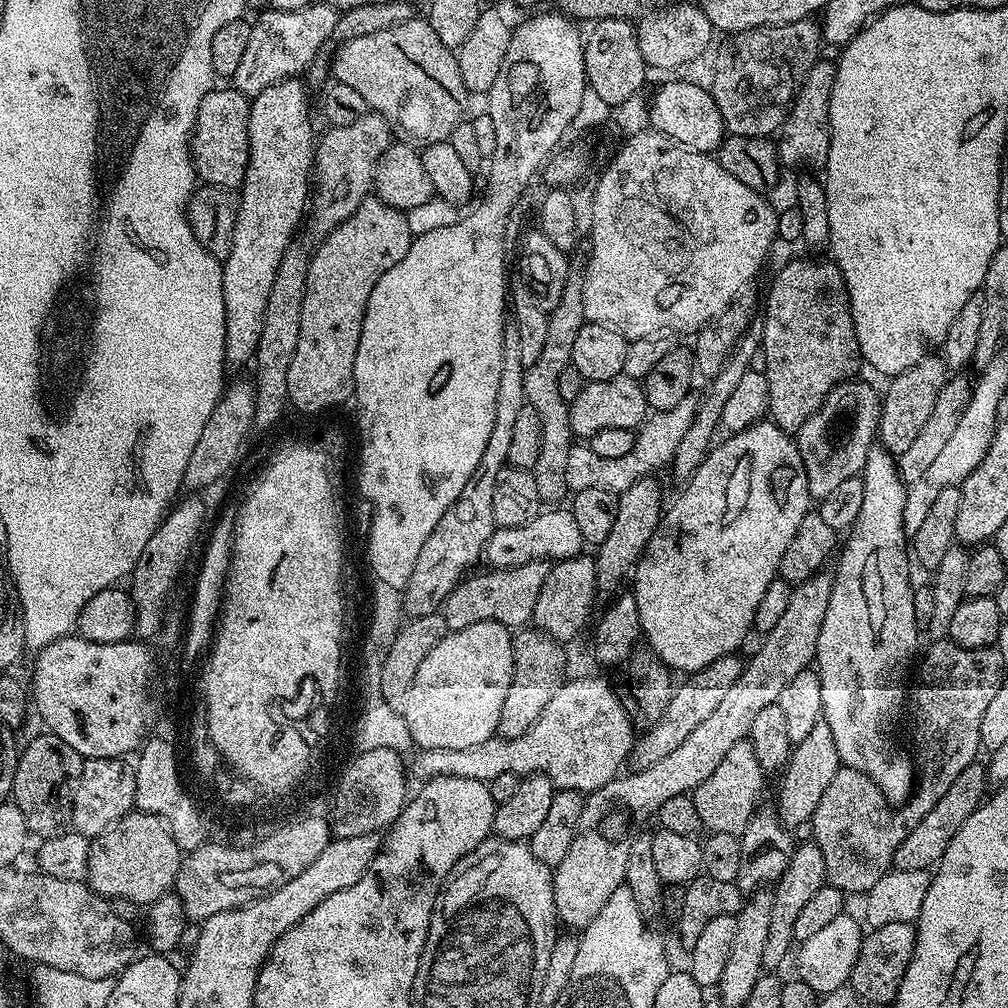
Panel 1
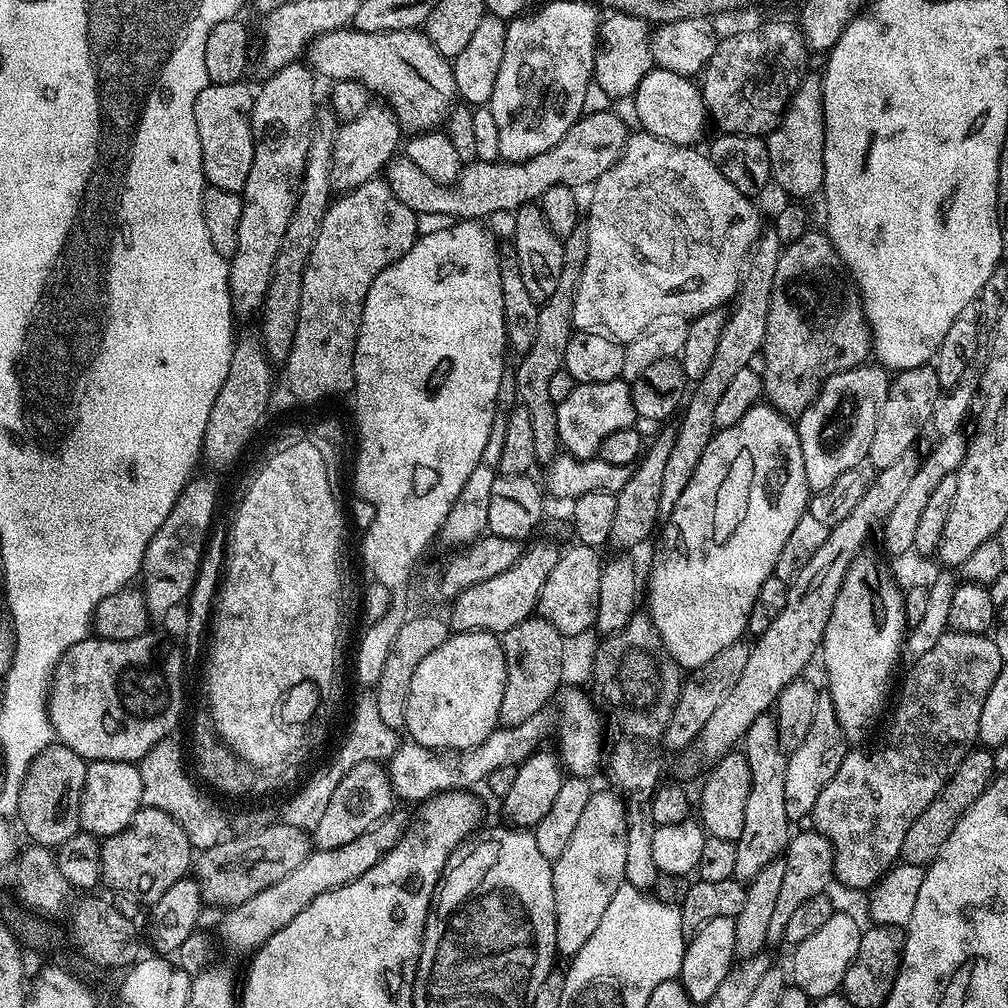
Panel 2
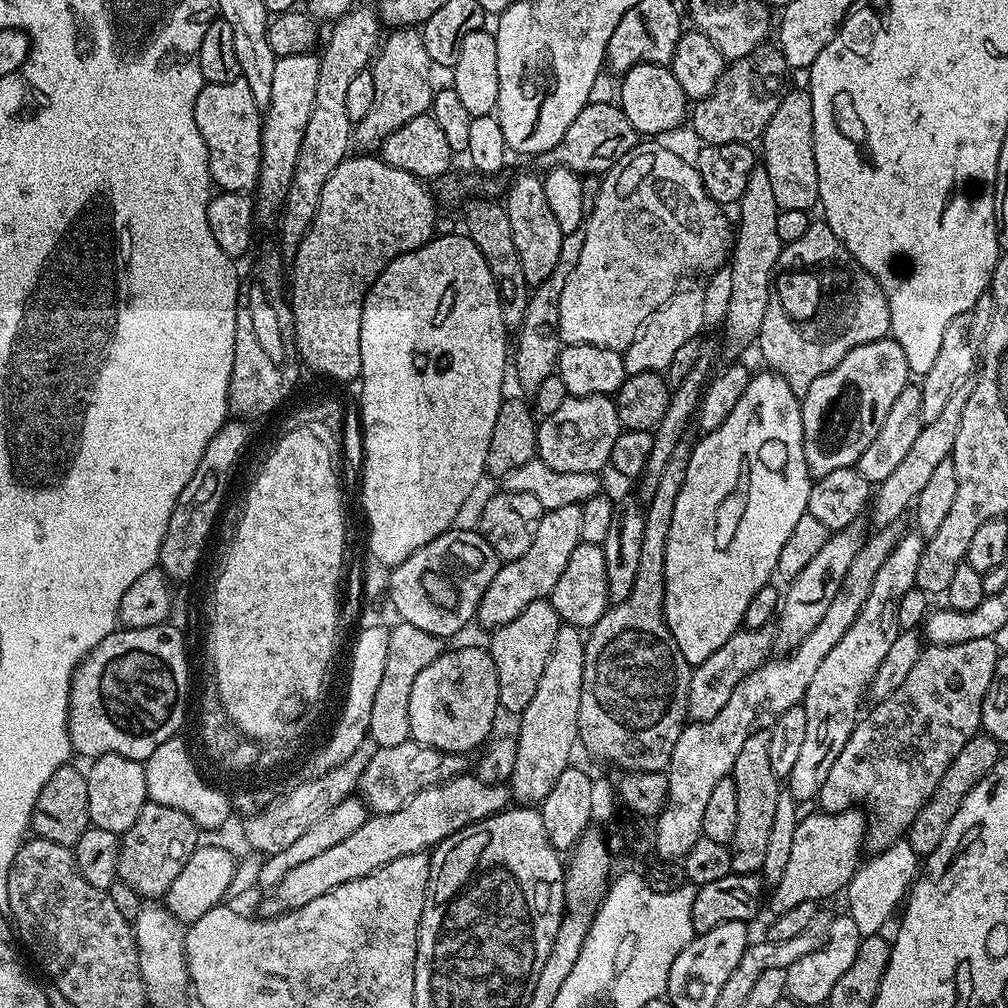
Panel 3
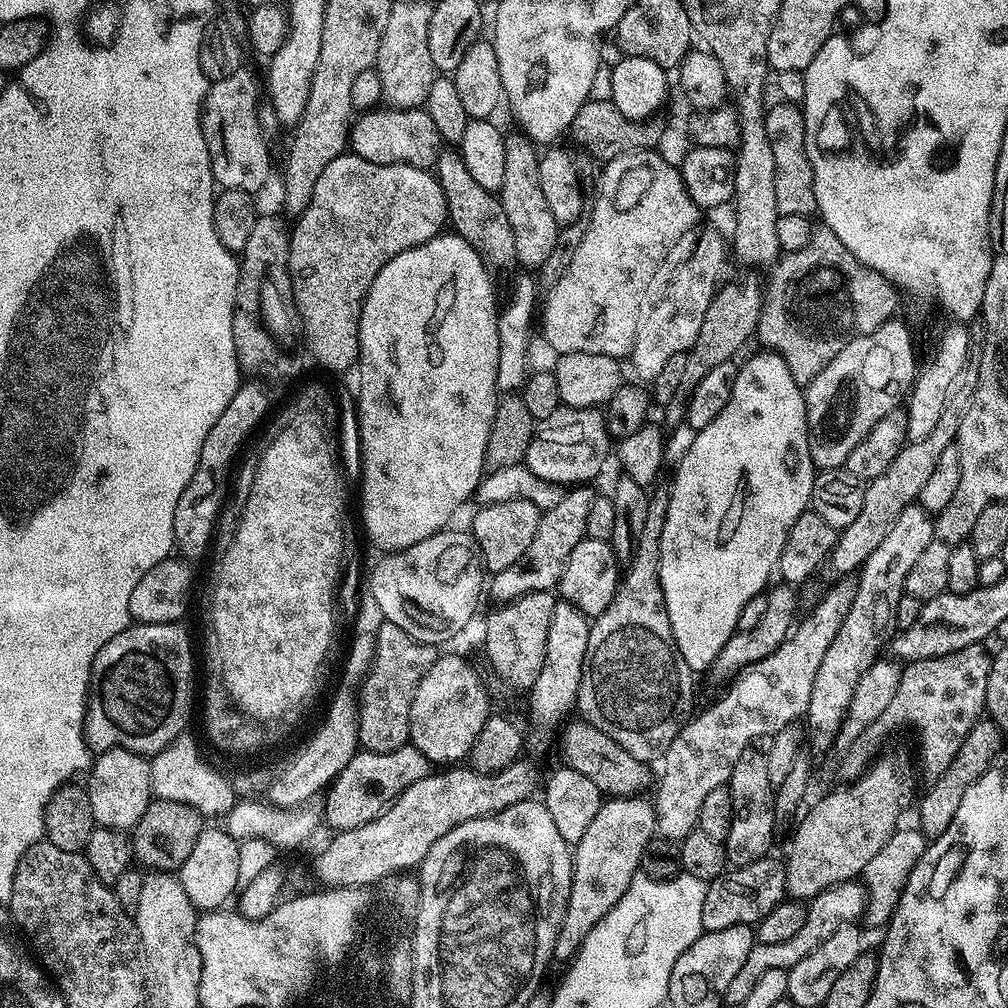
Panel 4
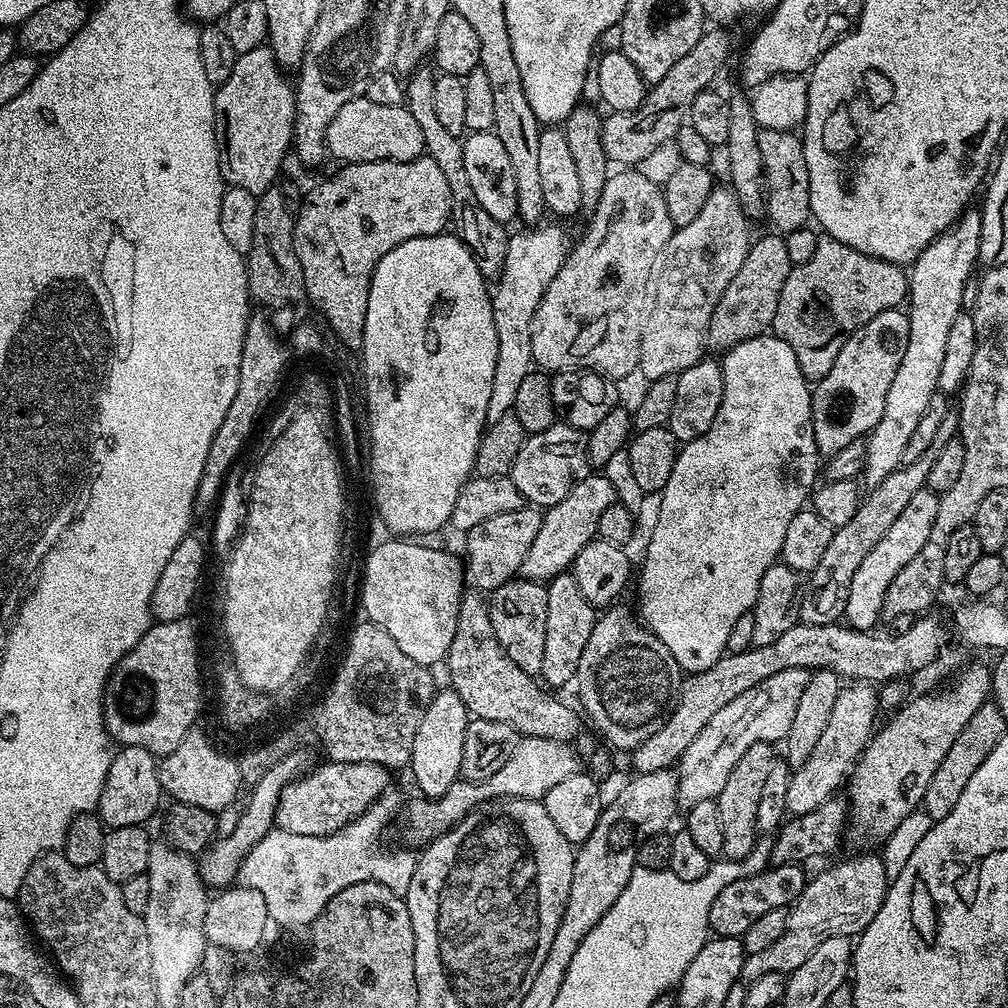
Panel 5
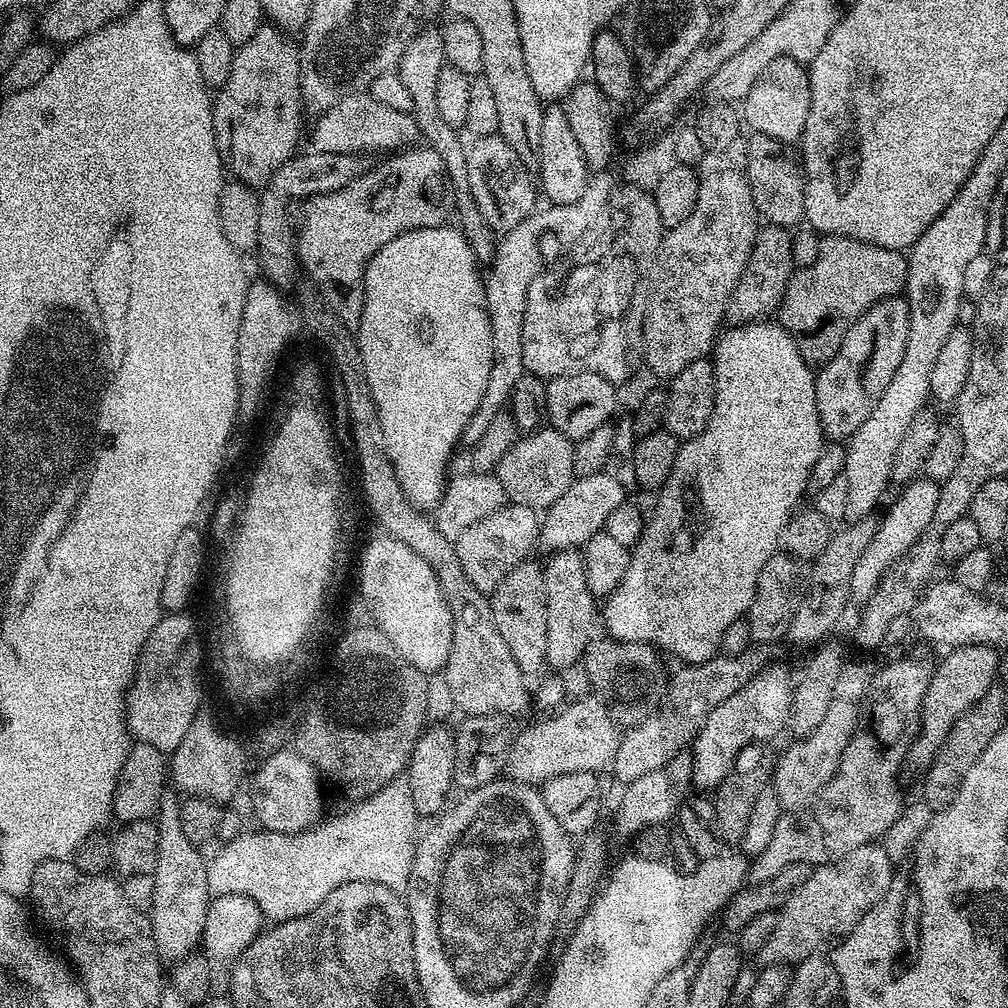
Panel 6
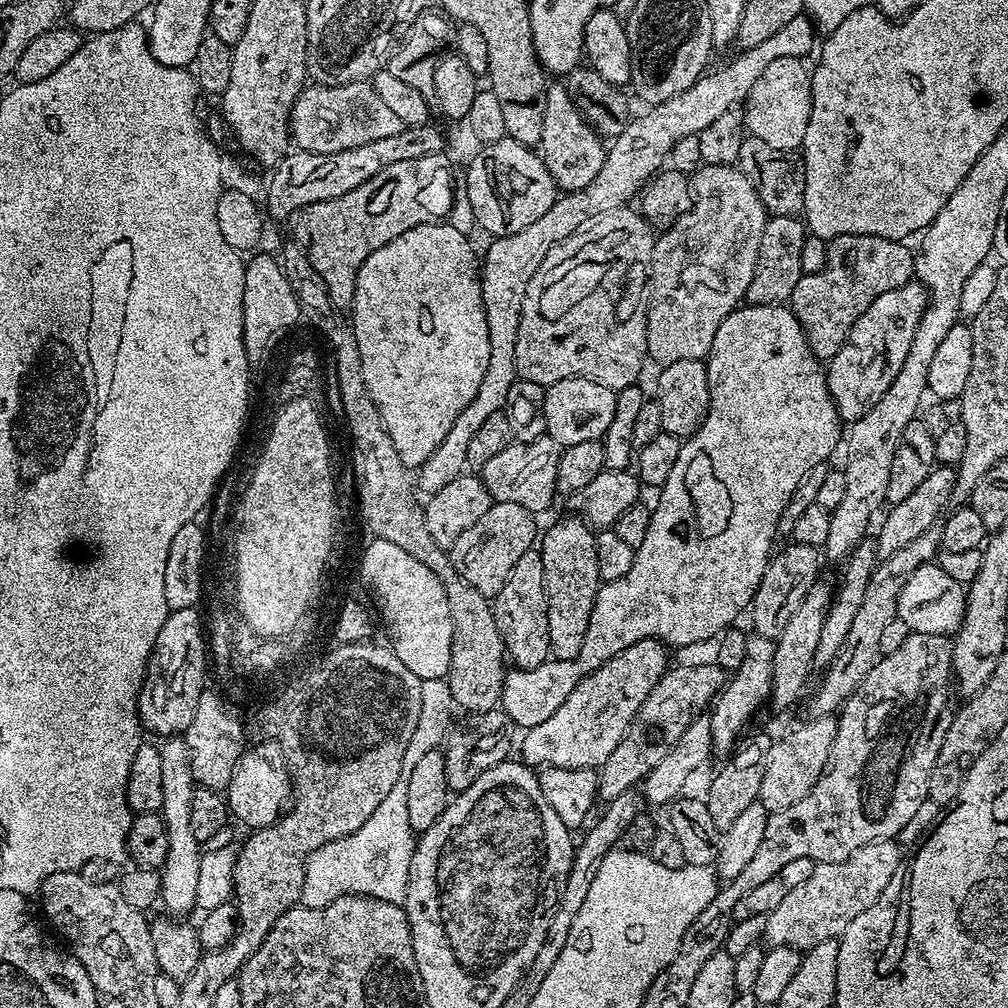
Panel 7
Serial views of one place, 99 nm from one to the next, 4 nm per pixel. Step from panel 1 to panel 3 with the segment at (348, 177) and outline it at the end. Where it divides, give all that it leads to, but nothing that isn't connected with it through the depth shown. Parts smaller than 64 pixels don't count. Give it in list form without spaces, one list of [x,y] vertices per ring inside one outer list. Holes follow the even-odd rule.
[[[419,27],[389,31],[370,70],[374,74],[374,110],[370,110],[366,118],[355,121],[354,124],[355,143],[360,143],[364,150],[379,149],[380,141],[394,134],[398,126],[406,126],[406,122],[425,115],[432,107],[434,95],[434,87],[428,81],[428,75],[434,72],[434,65],[426,54]]]

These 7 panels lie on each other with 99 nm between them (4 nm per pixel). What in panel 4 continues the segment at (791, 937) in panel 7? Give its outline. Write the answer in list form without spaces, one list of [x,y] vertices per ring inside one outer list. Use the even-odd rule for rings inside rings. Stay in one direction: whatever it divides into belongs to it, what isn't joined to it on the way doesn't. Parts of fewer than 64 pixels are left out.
[[[859,879],[836,884],[832,888],[827,888],[822,894],[818,894],[813,900],[807,901],[808,913],[802,930],[798,930],[794,938],[786,942],[778,942],[774,946],[756,943],[746,957],[745,964],[739,968],[738,974],[730,981],[730,986],[726,986],[725,1001],[729,1005],[743,1006],[747,996],[750,995],[750,989],[754,987],[754,982],[759,981],[763,972],[779,968],[790,969],[798,962],[802,962],[802,958],[806,958],[810,950],[818,950],[818,946],[822,946],[822,942],[826,942],[826,938],[830,938],[830,934],[834,934],[838,926],[856,924],[865,915],[867,904],[868,891]]]

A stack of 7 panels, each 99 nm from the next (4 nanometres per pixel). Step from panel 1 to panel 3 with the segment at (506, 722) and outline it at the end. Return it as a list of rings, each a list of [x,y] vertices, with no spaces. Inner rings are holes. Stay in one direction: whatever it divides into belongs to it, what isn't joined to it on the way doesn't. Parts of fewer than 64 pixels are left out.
[[[551,599],[539,600],[530,602],[530,606],[526,606],[518,618],[514,618],[514,622],[506,622],[506,626],[491,633],[492,641],[486,644],[486,650],[492,656],[494,670],[498,674],[498,698],[503,711],[519,714],[530,706],[538,690],[538,682],[546,670],[546,662],[550,662],[554,638],[558,638],[561,623]]]

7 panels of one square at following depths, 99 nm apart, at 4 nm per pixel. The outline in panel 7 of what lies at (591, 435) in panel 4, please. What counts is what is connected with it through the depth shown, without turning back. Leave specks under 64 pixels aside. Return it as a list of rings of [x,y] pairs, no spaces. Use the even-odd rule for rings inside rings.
[[[541,438],[529,444],[513,442],[502,450],[502,454],[494,454],[490,462],[482,469],[482,479],[486,490],[495,502],[518,502],[518,506],[526,506],[534,514],[541,514],[558,496],[556,479],[558,478],[558,462],[561,445],[547,438]]]

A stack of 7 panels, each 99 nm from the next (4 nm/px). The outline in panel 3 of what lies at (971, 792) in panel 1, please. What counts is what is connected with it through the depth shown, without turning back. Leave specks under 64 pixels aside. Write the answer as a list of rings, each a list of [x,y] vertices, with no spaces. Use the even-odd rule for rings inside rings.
[[[987,734],[972,736],[970,742],[966,742],[962,750],[958,750],[954,762],[946,766],[946,774],[942,774],[942,782],[938,782],[938,790],[930,794],[926,806],[918,810],[918,818],[914,818],[914,822],[908,827],[906,840],[920,858],[926,858],[934,850],[938,850],[938,842],[942,842],[942,837],[946,835],[954,814],[958,814],[958,806],[966,802],[966,794],[970,794],[970,790],[974,790],[974,786],[978,786],[978,782],[986,778],[986,774],[999,762],[1001,755],[1002,745]]]

